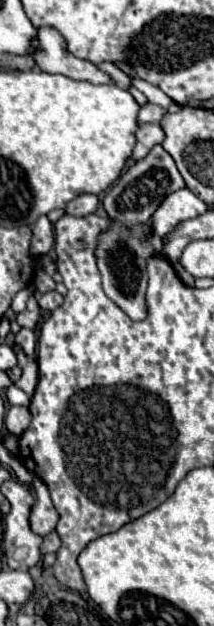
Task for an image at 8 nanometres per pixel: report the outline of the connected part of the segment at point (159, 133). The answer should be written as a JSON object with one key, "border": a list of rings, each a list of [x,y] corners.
{"border":[[[149,122],[149,124],[141,124],[137,130],[137,146],[133,150],[131,160],[141,160],[153,146],[161,144],[165,140],[165,132],[161,128],[161,124]]]}

